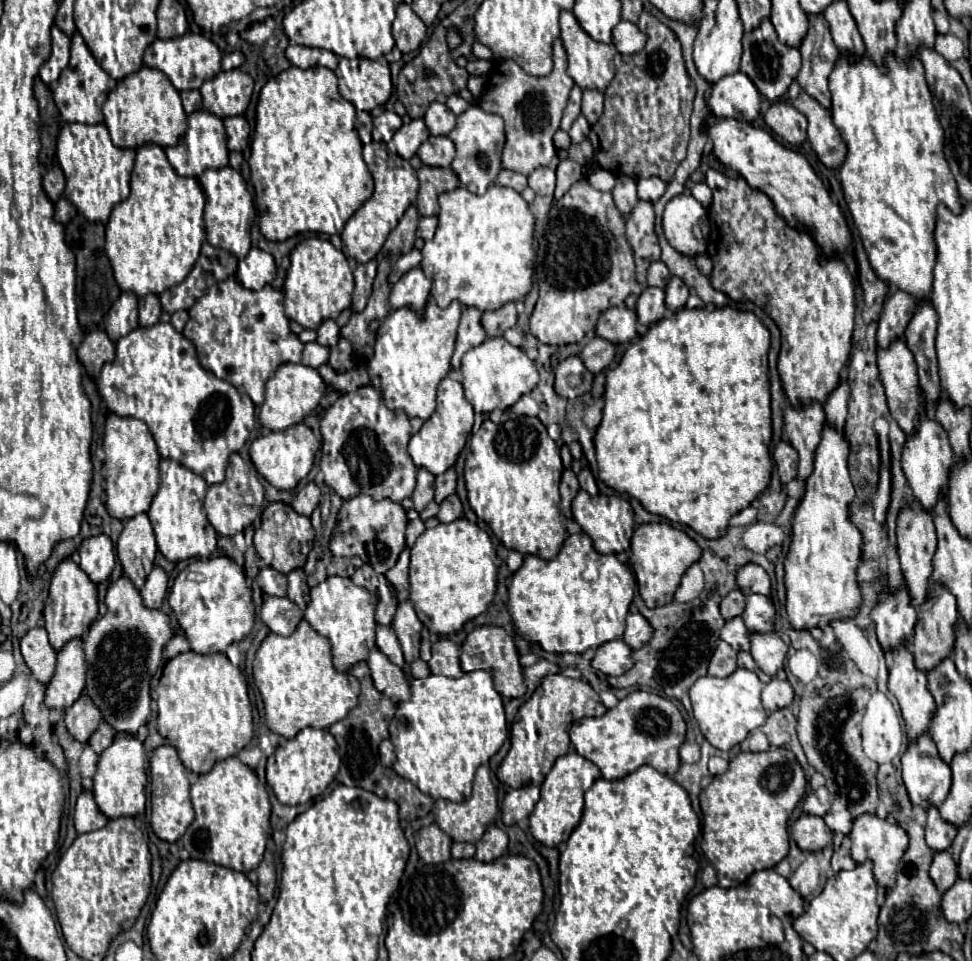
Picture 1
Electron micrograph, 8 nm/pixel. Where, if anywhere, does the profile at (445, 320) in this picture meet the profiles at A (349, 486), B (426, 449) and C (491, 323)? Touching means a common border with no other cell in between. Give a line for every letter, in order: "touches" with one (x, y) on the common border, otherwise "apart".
A: touches (398, 410)
B: touches (436, 396)
C: apart

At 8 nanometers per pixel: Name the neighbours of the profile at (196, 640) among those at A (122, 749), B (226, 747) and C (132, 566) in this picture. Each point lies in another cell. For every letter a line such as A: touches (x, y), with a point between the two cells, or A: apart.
A: apart
B: touches (207, 653)
C: apart

